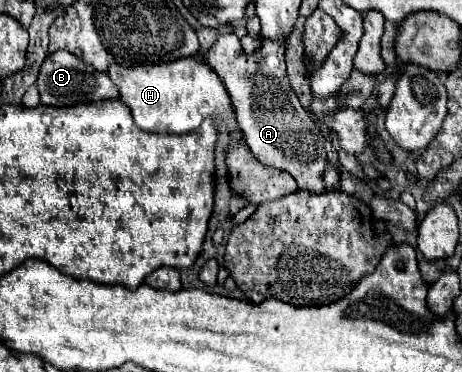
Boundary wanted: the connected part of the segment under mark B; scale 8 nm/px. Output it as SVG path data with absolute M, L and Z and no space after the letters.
M54 51L44 59L44 63L40 67L40 73L38 73L36 87L40 91L40 101L44 105L52 105L52 107L94 103L94 101L118 97L118 87L110 81L110 77L106 73L96 71L90 65L84 65L70 51Z

